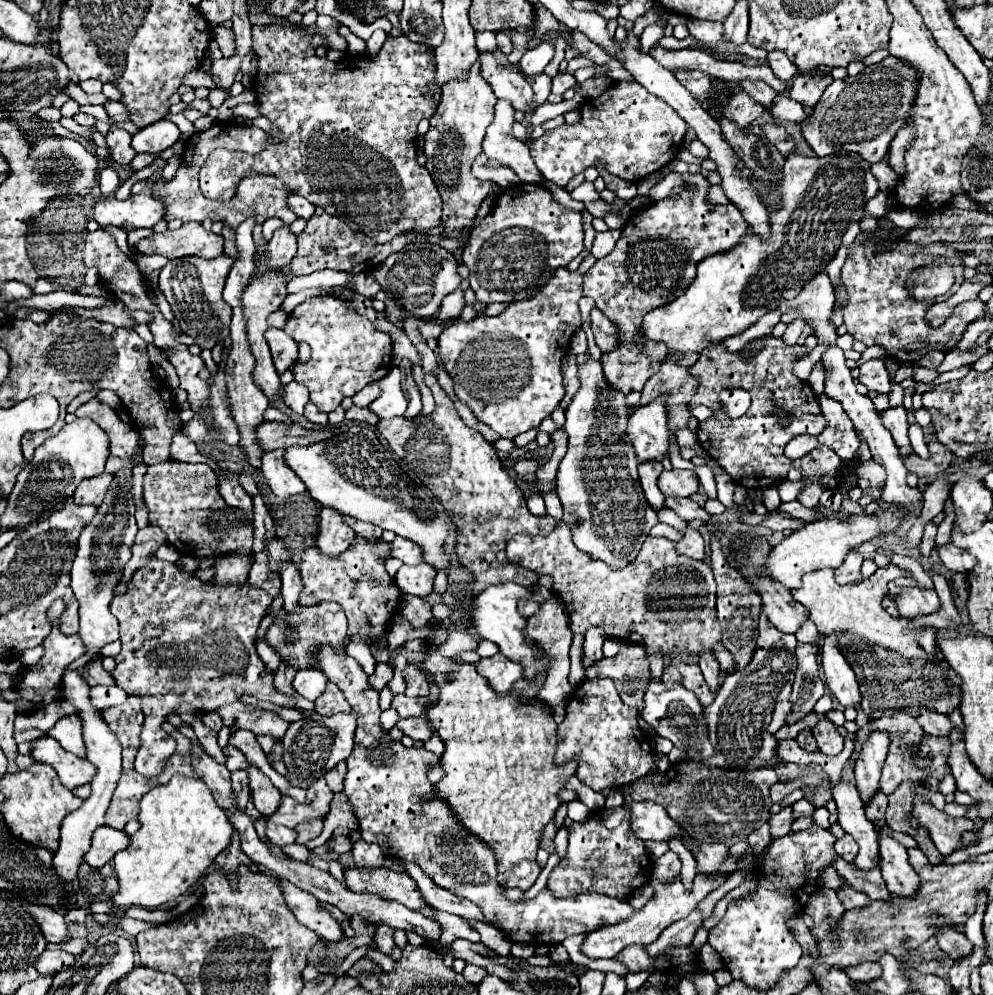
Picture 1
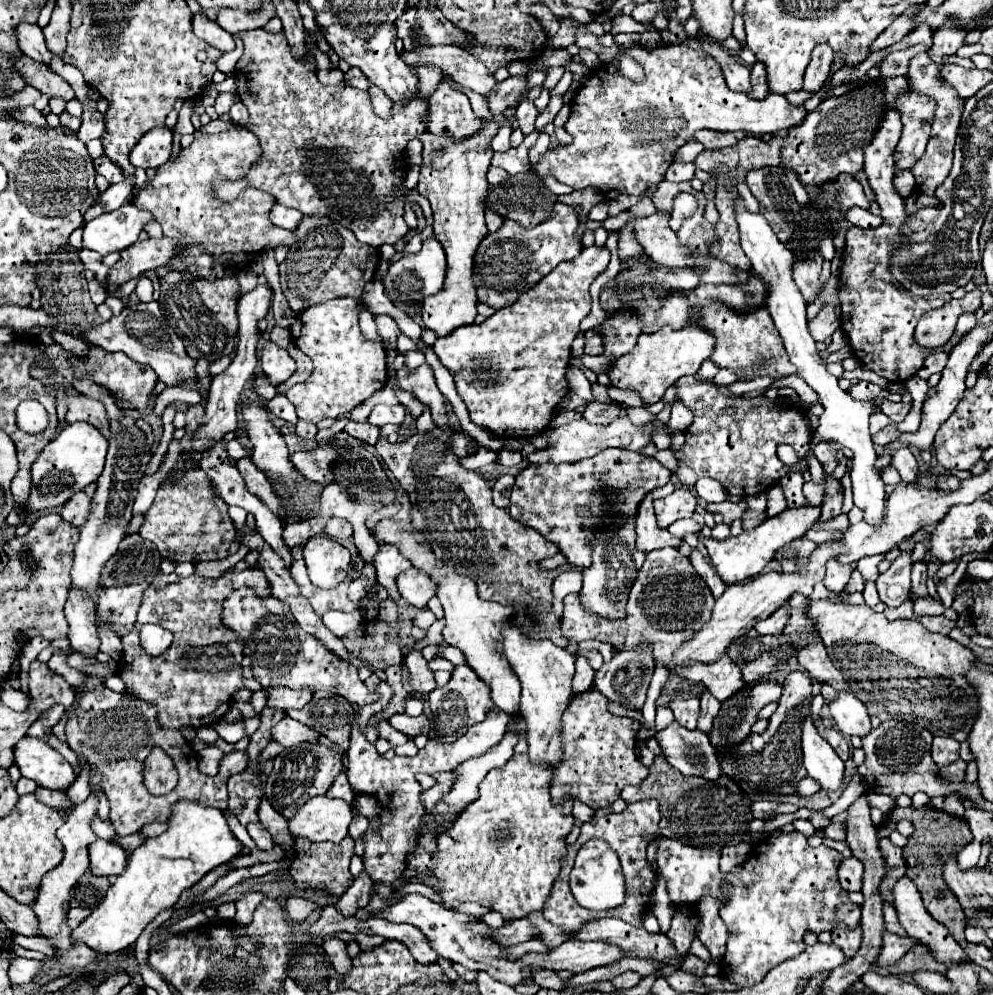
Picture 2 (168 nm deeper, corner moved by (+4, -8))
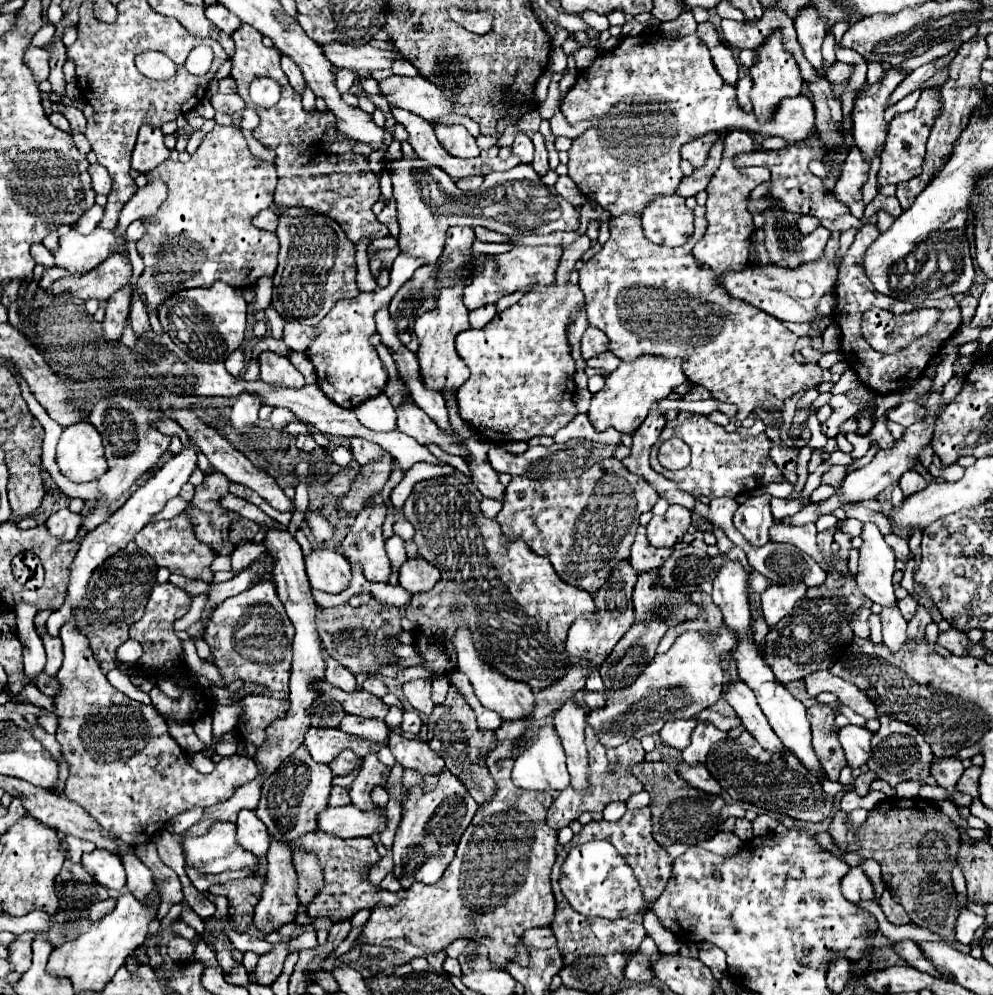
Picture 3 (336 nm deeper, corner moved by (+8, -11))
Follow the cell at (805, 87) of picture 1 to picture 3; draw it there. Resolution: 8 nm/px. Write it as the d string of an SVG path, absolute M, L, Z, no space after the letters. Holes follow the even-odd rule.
M814 6L800 8L800 14L794 18L794 26L798 32L798 42L802 44L802 50L808 58L808 62L820 70L822 68L822 54L820 46L826 36L826 20L818 14Z

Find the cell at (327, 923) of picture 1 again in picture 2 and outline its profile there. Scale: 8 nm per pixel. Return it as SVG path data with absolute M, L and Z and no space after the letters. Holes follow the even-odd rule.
M326 937L324 943L322 943L322 947L330 955L330 961L336 967L336 971L340 975L348 973L348 969L350 969L350 957L346 953L346 943L342 939L336 939L336 937Z

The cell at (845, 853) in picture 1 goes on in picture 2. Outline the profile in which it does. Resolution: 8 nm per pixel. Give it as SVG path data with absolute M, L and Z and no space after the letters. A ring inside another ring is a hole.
M846 857L840 861L838 867L838 877L840 877L840 885L846 891L860 891L862 887L862 863L856 857Z

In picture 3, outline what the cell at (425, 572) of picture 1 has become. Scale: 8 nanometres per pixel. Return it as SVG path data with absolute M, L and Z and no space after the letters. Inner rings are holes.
M420 556L408 558L398 572L400 586L404 586L412 594L430 590L438 582L438 578L440 578L440 570Z

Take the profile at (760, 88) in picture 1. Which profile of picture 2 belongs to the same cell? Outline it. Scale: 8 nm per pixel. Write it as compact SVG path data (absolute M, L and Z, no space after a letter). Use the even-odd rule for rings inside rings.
M702 39L702 47L706 53L710 53L718 65L722 67L722 73L724 73L724 79L728 83L728 87L732 91L742 91L742 93L748 93L752 91L752 81L750 81L750 71L748 67L744 67L742 63L736 61L736 57L732 57L730 51L724 51L720 45L716 43L708 43L706 39Z

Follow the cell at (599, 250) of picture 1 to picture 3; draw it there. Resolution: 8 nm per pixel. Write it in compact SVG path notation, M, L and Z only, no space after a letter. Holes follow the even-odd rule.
M550 284L550 286L530 286L530 292L524 294L524 298L520 302L516 302L514 306L506 308L504 312L500 312L490 324L486 324L484 328L480 330L466 330L466 332L460 332L458 338L456 338L456 350L460 354L460 358L466 362L466 366L470 368L470 378L464 382L464 386L460 386L458 390L458 412L460 412L460 418L464 422L468 422L478 434L482 434L484 438L488 438L490 442L494 444L504 444L504 442L514 442L514 440L530 440L532 436L554 436L556 430L560 430L562 426L566 426L576 414L580 414L580 410L576 408L574 404L574 370L576 370L576 364L570 356L570 346L568 346L568 338L566 338L566 328L570 324L570 316L574 312L574 308L578 308L578 304L584 302L584 294L578 286L574 284L564 284L564 286L556 286L556 284Z

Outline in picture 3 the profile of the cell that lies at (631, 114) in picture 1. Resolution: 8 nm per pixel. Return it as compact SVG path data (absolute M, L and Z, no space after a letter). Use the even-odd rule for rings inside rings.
M642 32L638 36L626 36L622 42L600 54L592 66L582 70L576 84L564 96L562 114L570 124L588 120L590 128L578 136L568 150L568 176L584 192L588 200L598 202L612 218L622 214L642 214L642 210L656 198L674 194L680 180L680 148L692 138L700 138L708 132L746 128L764 136L780 136L784 140L806 140L814 130L814 106L808 96L786 98L780 102L776 114L768 122L756 120L754 114L740 110L736 102L736 88L726 84L716 72L710 52L696 36L666 38L660 32Z

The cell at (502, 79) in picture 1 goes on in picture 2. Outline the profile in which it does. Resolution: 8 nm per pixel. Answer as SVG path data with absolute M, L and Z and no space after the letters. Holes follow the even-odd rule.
M456 45L424 47L420 51L404 51L400 53L400 57L408 65L428 63L428 65L440 67L440 71L452 71L452 75L456 75L456 81L464 89L472 89L484 97L490 95L498 85L494 73L490 73L488 67L480 59L476 59L472 53Z

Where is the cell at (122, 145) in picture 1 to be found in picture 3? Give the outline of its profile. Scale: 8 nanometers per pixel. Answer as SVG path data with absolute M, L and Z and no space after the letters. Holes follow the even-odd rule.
M92 164L90 166L90 176L92 176L92 188L96 194L108 194L110 186L112 186L112 178L108 174L108 170L100 164Z

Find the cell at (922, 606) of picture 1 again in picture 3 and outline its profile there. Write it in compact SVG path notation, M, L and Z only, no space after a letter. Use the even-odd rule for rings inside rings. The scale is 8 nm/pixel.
M952 628L938 636L938 644L944 646L946 650L950 650L950 654L956 654L956 656L966 656L968 648L972 646L972 642L968 640L966 634L960 634L958 630L952 630Z

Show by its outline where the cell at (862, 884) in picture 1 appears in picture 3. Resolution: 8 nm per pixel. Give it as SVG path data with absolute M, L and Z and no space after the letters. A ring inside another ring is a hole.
M912 940L896 942L896 944L894 944L894 950L898 952L900 958L904 958L904 960L906 960L910 966L914 966L916 970L920 970L920 972L928 972L928 974L934 974L936 978L940 976L938 970L936 970L936 966L934 966L930 960L924 958L924 952L922 952L922 948L920 948L916 942L912 942Z

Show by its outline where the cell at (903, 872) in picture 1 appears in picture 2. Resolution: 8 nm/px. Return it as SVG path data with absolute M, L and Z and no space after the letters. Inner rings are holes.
M900 877L900 879L896 881L896 885L894 885L894 889L892 889L892 899L894 899L894 909L896 909L896 913L898 913L900 925L906 929L908 935L912 935L914 939L920 939L920 943L926 945L938 961L942 961L942 963L948 965L948 963L952 963L952 961L956 963L956 959L968 959L968 957L964 955L962 947L960 947L960 945L954 941L954 937L950 935L950 931L948 931L942 923L938 923L938 921L924 909L920 891L916 889L916 885L914 885L914 881L912 881L910 877Z

